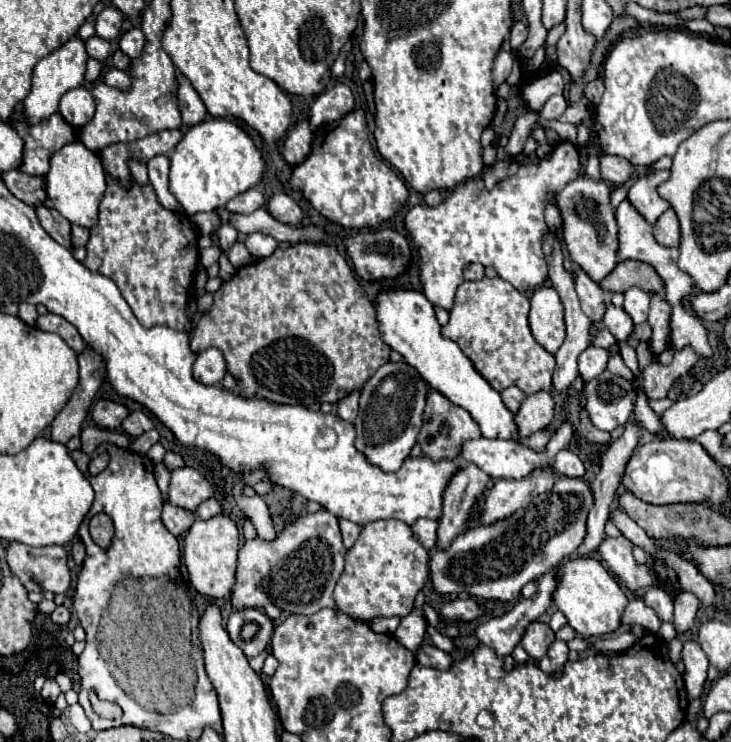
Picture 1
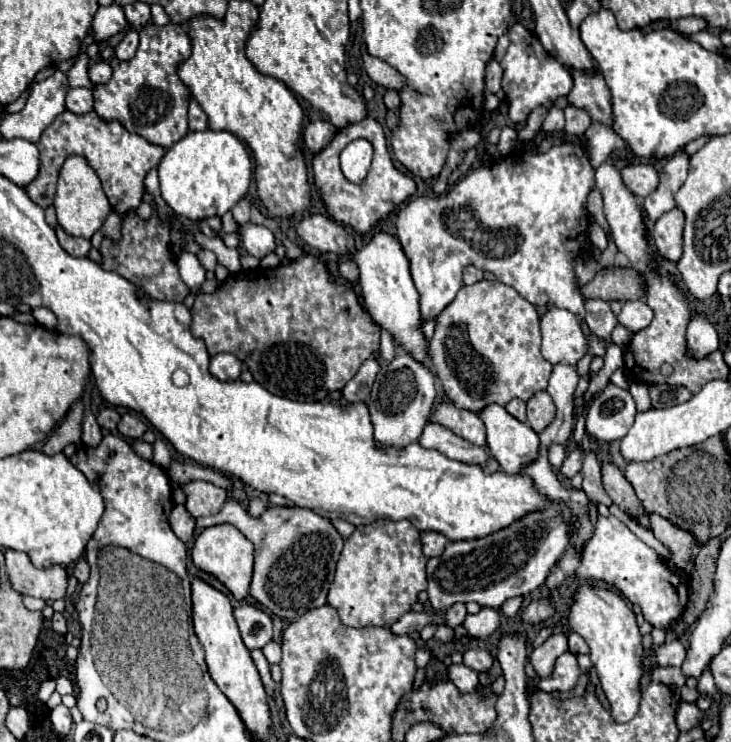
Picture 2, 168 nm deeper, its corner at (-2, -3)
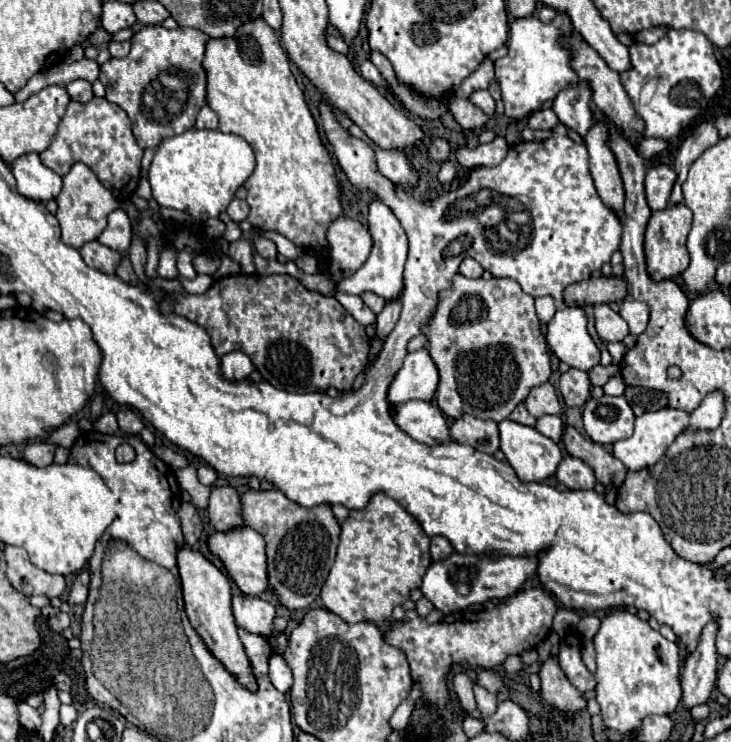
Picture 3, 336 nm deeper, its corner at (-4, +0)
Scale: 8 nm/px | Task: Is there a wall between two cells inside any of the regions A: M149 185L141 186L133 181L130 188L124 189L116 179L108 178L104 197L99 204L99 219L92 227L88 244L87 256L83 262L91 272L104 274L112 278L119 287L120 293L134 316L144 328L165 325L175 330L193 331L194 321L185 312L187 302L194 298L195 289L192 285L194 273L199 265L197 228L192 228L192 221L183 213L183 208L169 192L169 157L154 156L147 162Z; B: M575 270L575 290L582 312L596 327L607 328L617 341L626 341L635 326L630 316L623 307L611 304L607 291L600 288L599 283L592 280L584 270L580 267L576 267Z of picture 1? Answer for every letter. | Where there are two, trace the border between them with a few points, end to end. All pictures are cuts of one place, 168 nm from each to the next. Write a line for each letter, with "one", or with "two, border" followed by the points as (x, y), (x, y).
A: two, border (149, 185), (157, 201), (163, 207), (182, 213)
B: two, border (609, 299), (606, 302), (605, 311), (600, 322), (601, 325)

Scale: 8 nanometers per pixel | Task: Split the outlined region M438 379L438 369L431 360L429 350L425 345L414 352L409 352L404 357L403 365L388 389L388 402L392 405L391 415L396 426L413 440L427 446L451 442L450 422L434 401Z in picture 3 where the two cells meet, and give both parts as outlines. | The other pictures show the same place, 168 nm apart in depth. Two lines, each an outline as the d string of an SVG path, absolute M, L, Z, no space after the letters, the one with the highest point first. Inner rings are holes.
M427 345L409 352L394 381L389 384L388 402L393 406L410 400L433 401L438 379L438 369L430 358Z
M410 400L393 405L391 415L396 426L417 442L427 446L451 442L450 422L434 400Z

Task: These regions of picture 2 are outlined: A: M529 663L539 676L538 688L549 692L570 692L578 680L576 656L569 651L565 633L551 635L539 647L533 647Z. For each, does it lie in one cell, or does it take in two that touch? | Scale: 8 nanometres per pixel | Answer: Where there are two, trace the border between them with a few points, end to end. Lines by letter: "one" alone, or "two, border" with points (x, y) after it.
A: two, border (568, 650), (554, 662), (553, 668), (547, 676), (539, 678)

